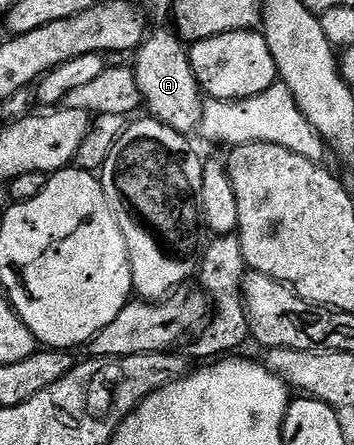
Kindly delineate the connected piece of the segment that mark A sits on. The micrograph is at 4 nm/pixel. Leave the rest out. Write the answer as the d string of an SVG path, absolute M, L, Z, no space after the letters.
M172 28L157 29L154 33L152 30L135 50L136 57L137 65L132 66L132 71L144 108L149 108L148 116L180 133L196 134L201 128L203 94L191 71L186 42L182 41Z

